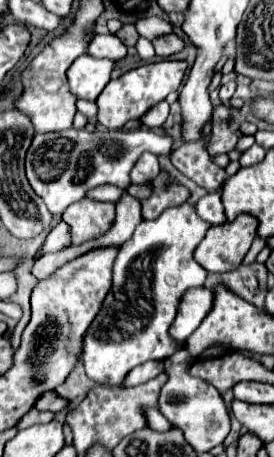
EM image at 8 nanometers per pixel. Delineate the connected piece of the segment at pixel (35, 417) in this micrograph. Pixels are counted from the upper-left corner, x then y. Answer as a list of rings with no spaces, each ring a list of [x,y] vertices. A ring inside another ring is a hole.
[[[32,408],[32,410],[18,422],[16,427],[28,428],[32,426],[32,424],[40,424],[40,422],[48,422],[48,420],[52,420],[52,412],[40,412],[40,410]]]

